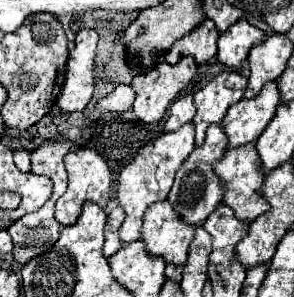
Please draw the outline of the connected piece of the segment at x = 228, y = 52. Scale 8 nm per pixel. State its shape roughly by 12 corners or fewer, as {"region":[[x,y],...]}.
{"region":[[241,18],[219,34],[217,58],[239,68],[265,32]]}

